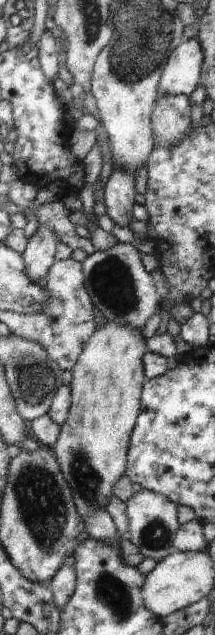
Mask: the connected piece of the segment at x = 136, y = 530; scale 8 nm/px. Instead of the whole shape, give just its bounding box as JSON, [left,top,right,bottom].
[127,489,183,560]

